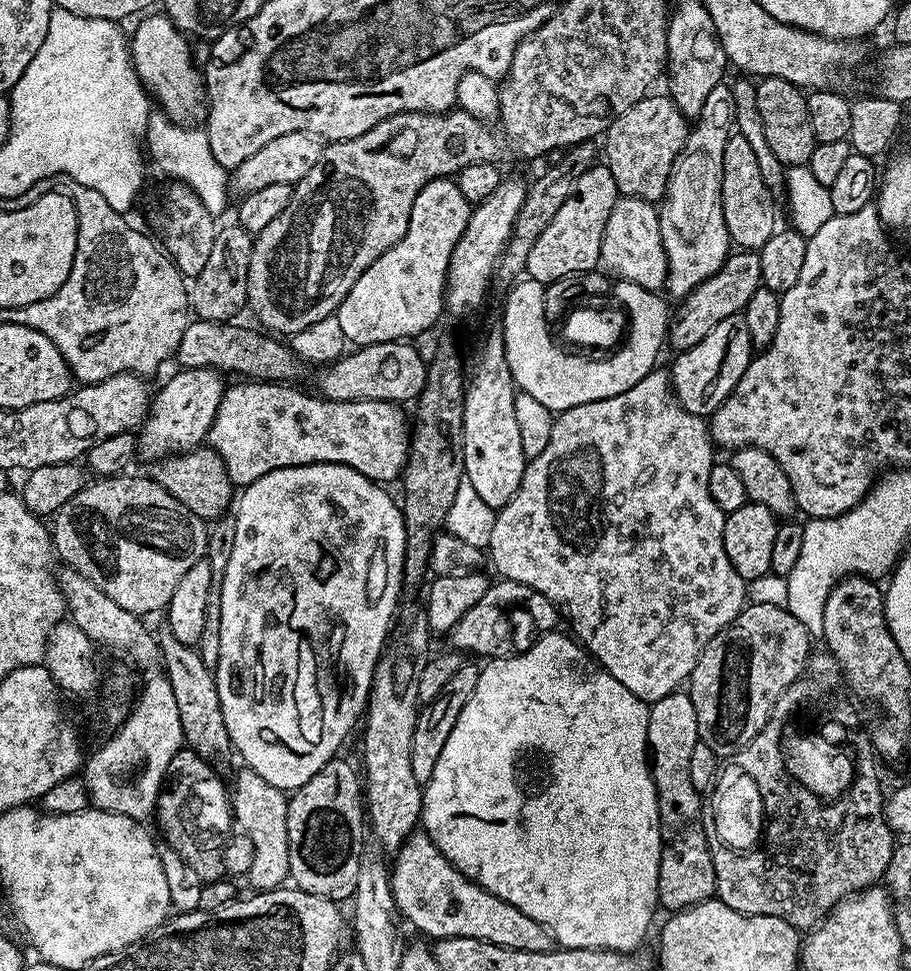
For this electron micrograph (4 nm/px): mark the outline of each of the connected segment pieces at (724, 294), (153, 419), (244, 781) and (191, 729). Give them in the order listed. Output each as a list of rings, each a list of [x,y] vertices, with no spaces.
[[[736,250],[728,261],[706,282],[702,282],[694,291],[679,301],[680,309],[673,311],[668,326],[667,343],[676,347],[677,353],[690,350],[726,318],[743,313],[746,302],[750,302],[754,290],[762,287],[762,262],[756,250]]]
[[[180,368],[179,370],[176,370],[176,373],[174,373],[173,376],[161,386],[160,393],[158,393],[157,396],[155,393],[155,396],[151,399],[147,417],[138,432],[139,455],[141,457],[145,456],[145,458],[148,459],[148,462],[155,462],[157,460],[163,460],[165,456],[176,456],[180,452],[189,452],[194,448],[201,447],[201,445],[203,445],[208,439],[208,431],[214,422],[214,418],[218,414],[218,406],[224,397],[224,389],[226,387],[226,381],[224,380],[225,377],[217,372],[215,368]]]
[[[244,766],[241,769],[236,776],[236,785],[230,788],[230,803],[235,827],[254,842],[254,862],[246,880],[253,884],[253,889],[270,892],[289,879],[290,846],[286,838],[288,796],[285,789],[270,786],[270,782],[266,782],[266,778],[259,776],[253,768]]]
[[[161,627],[158,643],[162,657],[162,672],[168,677],[174,690],[174,702],[178,702],[178,714],[182,718],[184,743],[193,748],[202,759],[216,762],[232,748],[232,739],[228,736],[226,722],[222,718],[222,702],[218,702],[218,686],[213,669],[202,662],[199,651],[186,642],[178,642],[168,627]]]

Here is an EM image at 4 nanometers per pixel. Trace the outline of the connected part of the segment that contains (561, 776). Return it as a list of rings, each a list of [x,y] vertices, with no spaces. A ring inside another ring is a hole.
[[[549,630],[537,636],[536,641],[533,642],[526,651],[519,654],[509,654],[503,658],[489,659],[487,663],[481,667],[478,686],[474,686],[474,694],[470,694],[466,706],[462,706],[462,714],[458,714],[458,722],[454,722],[454,730],[450,730],[450,738],[446,738],[446,746],[442,746],[442,754],[438,754],[438,762],[434,766],[434,774],[430,777],[427,784],[423,785],[422,828],[423,831],[427,832],[430,839],[436,843],[438,850],[442,850],[442,854],[445,858],[449,860],[461,874],[466,878],[470,878],[474,883],[481,884],[490,894],[494,894],[498,898],[502,898],[506,902],[518,906],[518,910],[522,910],[526,914],[530,914],[530,918],[534,918],[534,922],[538,922],[542,927],[548,929],[549,934],[552,935],[553,941],[555,941],[561,949],[599,948],[609,952],[623,952],[628,954],[643,945],[640,943],[643,942],[644,935],[647,934],[648,927],[652,924],[652,915],[655,914],[656,910],[658,911],[657,896],[659,894],[658,880],[661,839],[658,798],[655,796],[655,783],[652,780],[647,740],[649,705],[638,698],[634,698],[634,694],[630,694],[630,690],[626,690],[626,686],[622,686],[622,682],[618,682],[618,678],[614,678],[610,673],[603,670],[587,672],[590,660],[583,647],[576,642],[571,642],[572,644],[560,644],[560,636],[558,633],[559,631]]]

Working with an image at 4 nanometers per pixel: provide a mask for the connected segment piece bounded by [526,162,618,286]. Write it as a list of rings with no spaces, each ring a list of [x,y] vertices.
[[[597,162],[592,165],[578,182],[574,182],[572,192],[562,202],[554,222],[542,230],[542,238],[534,242],[526,269],[527,275],[545,286],[553,284],[558,278],[575,272],[590,272],[600,264],[602,234],[606,230],[606,218],[614,210],[618,193],[614,174],[610,174],[607,163]]]

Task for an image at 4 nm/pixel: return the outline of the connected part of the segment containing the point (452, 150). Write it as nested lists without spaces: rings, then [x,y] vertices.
[[[463,110],[399,112],[378,122],[378,126],[366,130],[366,134],[358,134],[358,138],[329,143],[325,147],[322,158],[311,168],[310,174],[306,174],[306,178],[302,178],[293,187],[290,206],[286,206],[286,210],[282,210],[282,214],[278,214],[278,218],[274,218],[274,222],[270,222],[270,226],[266,226],[266,230],[255,233],[248,267],[247,307],[250,312],[252,308],[253,314],[265,324],[263,327],[272,334],[301,332],[306,330],[306,326],[314,326],[314,322],[322,322],[322,318],[333,315],[346,298],[346,294],[350,294],[350,286],[354,286],[354,282],[358,282],[358,278],[362,278],[362,274],[366,274],[366,270],[370,270],[370,266],[374,266],[374,262],[378,262],[378,258],[382,258],[382,254],[386,254],[386,250],[390,250],[390,246],[394,246],[404,237],[410,226],[410,210],[414,210],[414,198],[418,194],[418,190],[422,190],[422,186],[426,186],[426,182],[455,177],[456,173],[462,170],[462,166],[474,166],[474,162],[486,162],[495,157],[494,154],[499,150],[500,144],[496,141],[495,134],[488,128],[491,127],[485,121],[474,118],[469,112]]]

